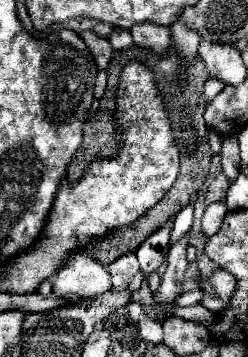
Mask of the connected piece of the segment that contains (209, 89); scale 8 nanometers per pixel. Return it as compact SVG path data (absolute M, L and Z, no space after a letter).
M209 76L207 82L205 82L205 96L207 96L207 100L211 100L211 98L213 98L215 94L219 94L223 88L225 88L225 82L223 82L223 80L219 80L219 78L215 78L215 76Z

